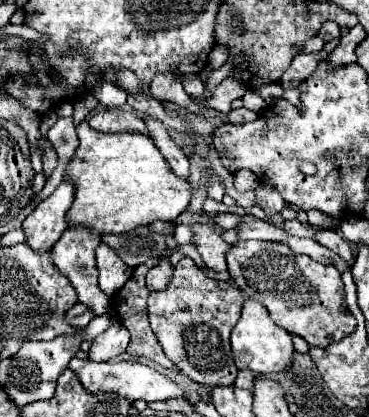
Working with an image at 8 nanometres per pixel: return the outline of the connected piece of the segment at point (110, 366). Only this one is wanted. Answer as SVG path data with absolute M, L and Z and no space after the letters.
M73 357L71 363L69 363L69 369L79 377L81 385L87 389L87 391L109 391L109 393L117 393L119 397L125 397L129 401L137 401L137 399L143 399L143 401L167 401L171 397L181 397L187 401L187 395L185 391L173 383L169 377L161 375L159 371L151 369L149 365L143 365L143 363L137 363L137 361L107 361L107 363L95 363L95 361L89 361L89 359L77 359Z

